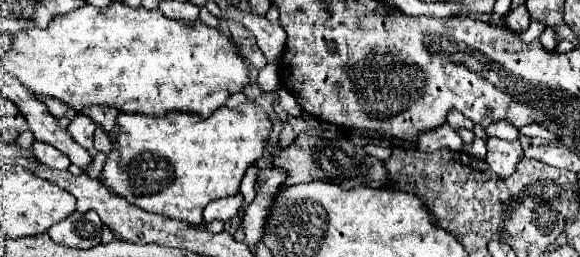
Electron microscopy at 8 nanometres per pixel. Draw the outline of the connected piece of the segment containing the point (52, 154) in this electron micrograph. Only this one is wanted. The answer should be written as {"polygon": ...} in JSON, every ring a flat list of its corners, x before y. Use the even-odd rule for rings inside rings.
{"polygon":[[33,142,31,152,33,152,33,156,35,156,41,164,45,164,45,166,49,166,49,168,55,168,55,170,67,170,69,164,71,164,69,158,67,158,63,152,59,152,59,150,53,148,53,146,45,146,45,142]]}

